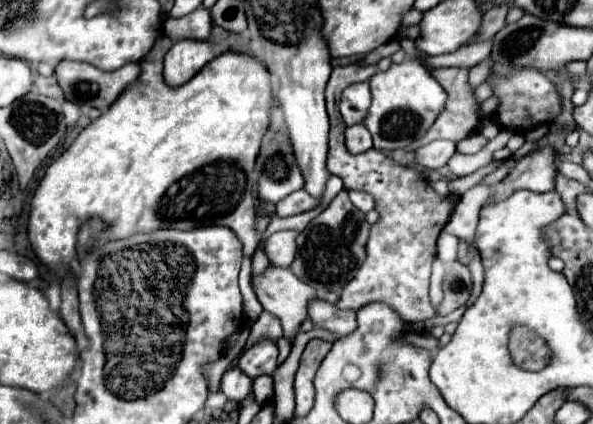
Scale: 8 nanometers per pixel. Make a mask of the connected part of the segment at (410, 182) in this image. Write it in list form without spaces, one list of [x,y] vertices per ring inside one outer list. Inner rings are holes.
[[[337,66],[333,68],[331,78],[327,82],[327,114],[331,118],[327,170],[343,180],[345,190],[359,190],[371,194],[375,200],[375,210],[379,212],[379,220],[371,226],[369,242],[365,244],[365,262],[349,280],[349,284],[343,286],[335,306],[359,310],[361,306],[371,302],[385,302],[405,322],[421,322],[435,316],[435,310],[429,302],[431,264],[437,256],[437,236],[453,214],[457,200],[451,192],[447,196],[441,196],[433,190],[433,184],[423,178],[421,172],[409,166],[401,166],[399,162],[391,160],[387,154],[375,148],[365,154],[347,152],[345,122],[337,110],[337,98],[341,98],[345,86],[365,82],[373,74],[377,74],[377,66]]]

